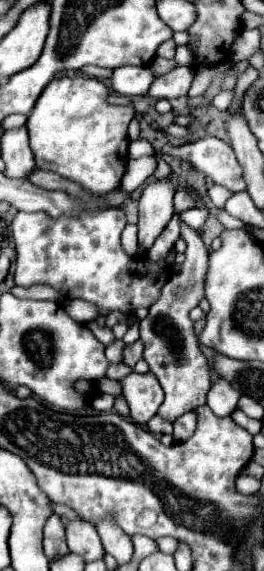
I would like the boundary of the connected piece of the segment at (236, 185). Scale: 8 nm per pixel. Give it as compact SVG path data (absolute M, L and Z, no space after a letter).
M207 135L199 141L191 141L181 147L167 144L162 149L162 154L187 161L193 169L197 169L205 177L211 177L217 185L223 185L231 193L241 193L246 189L241 167L235 159L233 149L217 137Z

